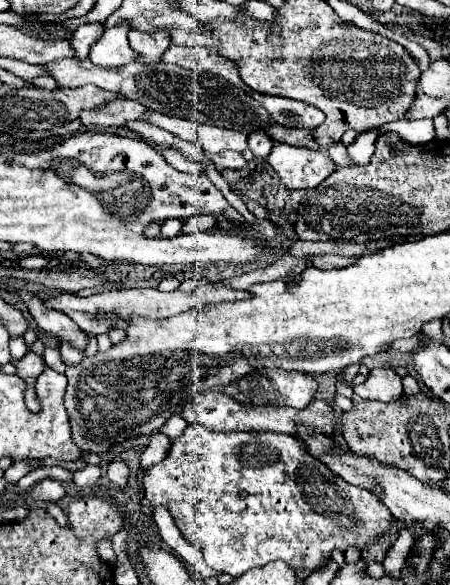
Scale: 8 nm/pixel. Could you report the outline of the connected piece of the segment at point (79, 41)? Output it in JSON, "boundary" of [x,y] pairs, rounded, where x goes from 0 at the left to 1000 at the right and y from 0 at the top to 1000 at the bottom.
{"boundary":[[[189,39],[189,43],[176,43],[162,56],[162,63],[153,67],[158,77],[167,80],[171,87],[171,97],[198,97],[198,84],[207,74],[220,70],[220,63],[229,60],[229,39]]]}

